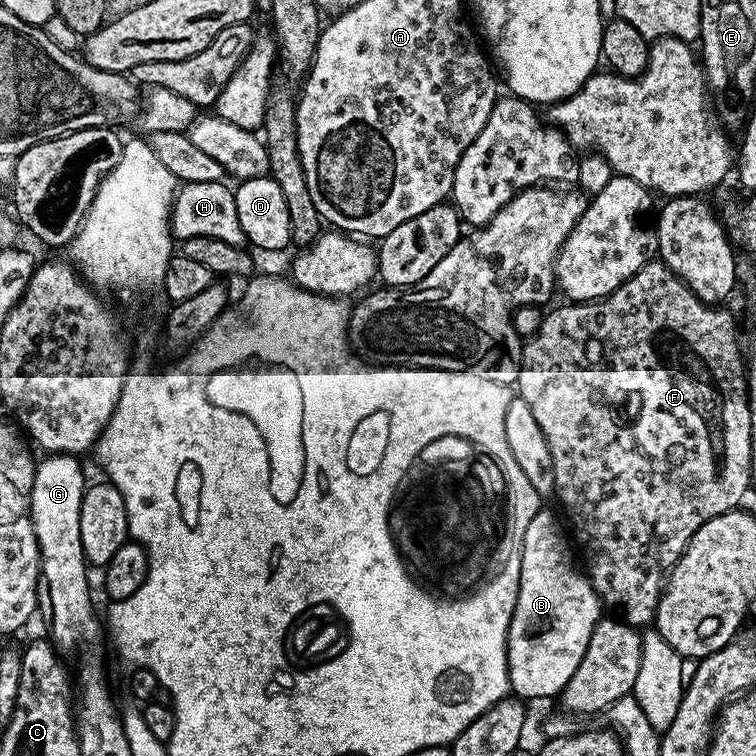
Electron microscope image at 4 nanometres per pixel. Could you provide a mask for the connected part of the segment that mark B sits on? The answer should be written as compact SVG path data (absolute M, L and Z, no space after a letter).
M541 510L534 514L534 518L530 518L530 526L526 526L524 535L518 540L520 585L508 623L508 687L525 701L544 700L547 696L559 697L566 682L574 678L574 670L578 670L578 662L582 662L582 654L586 654L586 646L590 646L590 634L602 619L602 601L592 589L587 575L578 567L577 561L576 564L572 561L572 552L568 549L570 540L565 536L560 533L560 524L555 514Z

